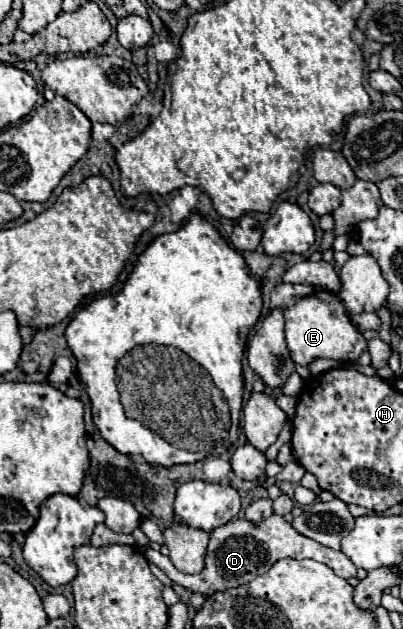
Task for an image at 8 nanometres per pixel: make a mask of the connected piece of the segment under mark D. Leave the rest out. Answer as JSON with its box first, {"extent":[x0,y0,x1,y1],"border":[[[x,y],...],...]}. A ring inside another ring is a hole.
{"extent":[144,514,356,596],"border":[[[272,514],[270,518],[266,518],[266,522],[246,522],[246,518],[236,518],[220,528],[216,528],[210,534],[204,570],[198,574],[182,574],[180,570],[174,568],[170,558],[162,556],[158,550],[146,550],[144,556],[150,562],[154,562],[162,572],[166,572],[166,576],[174,584],[184,586],[186,590],[202,594],[202,596],[210,596],[210,594],[216,594],[222,590],[238,588],[240,584],[246,584],[260,574],[266,574],[272,568],[272,564],[278,562],[280,558],[296,558],[296,560],[312,558],[316,562],[330,566],[334,570],[334,574],[338,574],[340,578],[348,580],[348,578],[356,576],[356,566],[350,562],[350,558],[346,558],[346,554],[330,550],[330,548],[298,534],[298,530],[294,530],[294,526],[290,526],[290,522],[278,514]]]}

